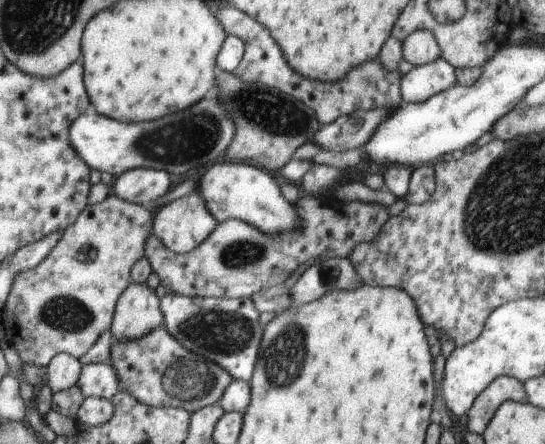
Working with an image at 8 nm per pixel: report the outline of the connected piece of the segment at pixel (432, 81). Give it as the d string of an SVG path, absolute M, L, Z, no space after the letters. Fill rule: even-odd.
M439 57L402 75L400 96L403 103L425 102L457 84L455 68Z

